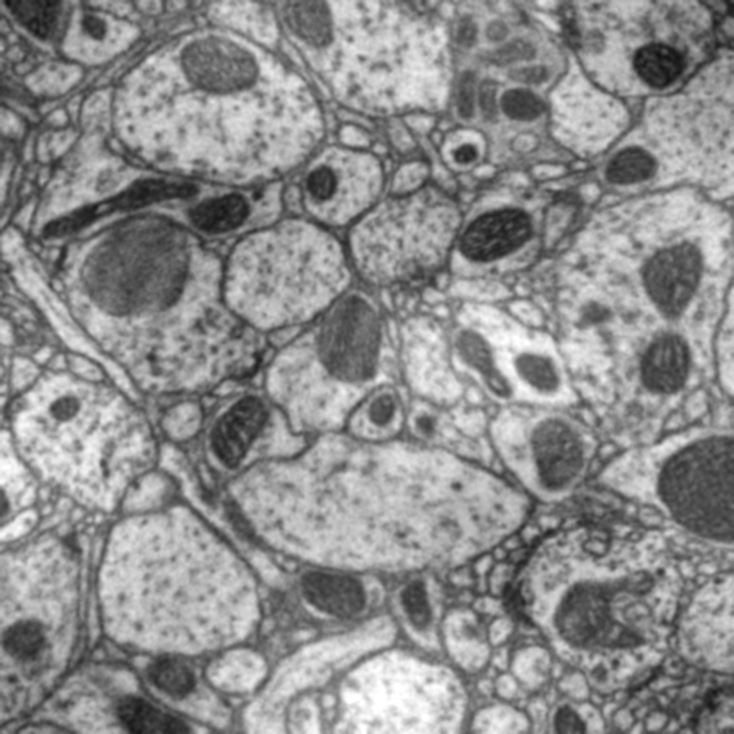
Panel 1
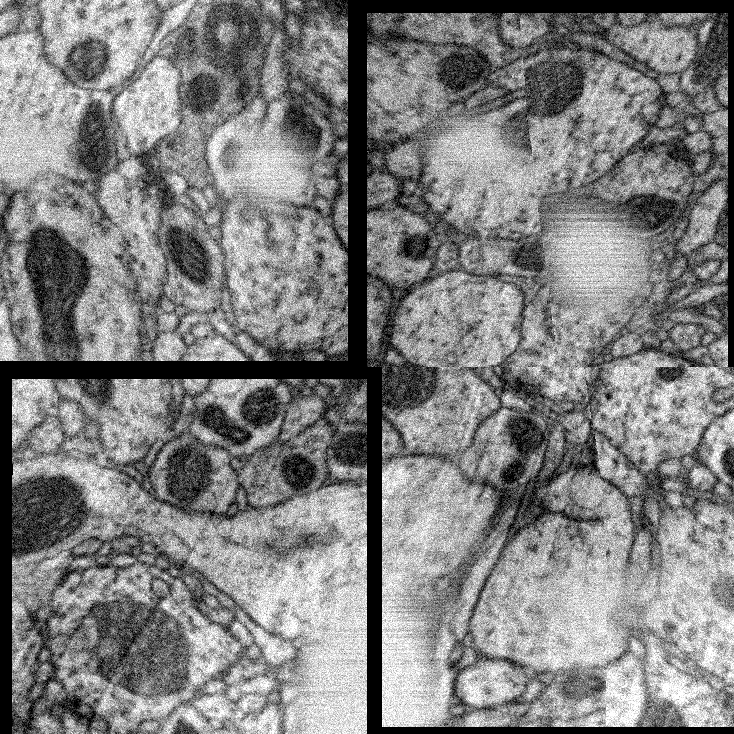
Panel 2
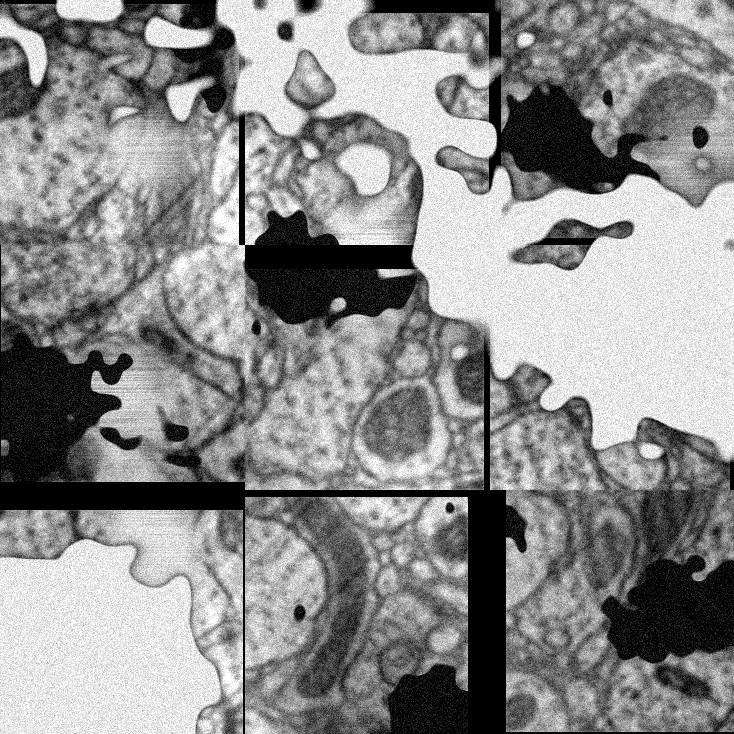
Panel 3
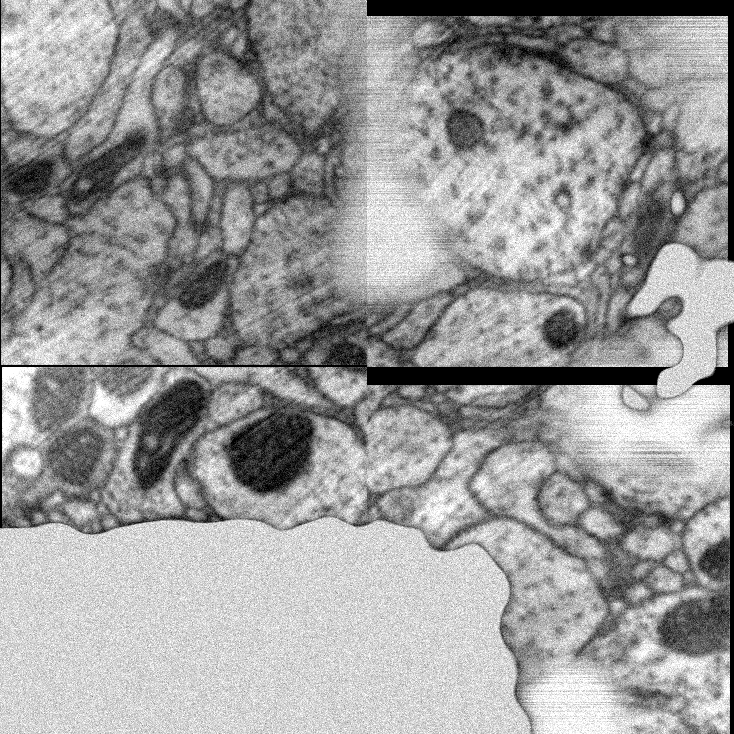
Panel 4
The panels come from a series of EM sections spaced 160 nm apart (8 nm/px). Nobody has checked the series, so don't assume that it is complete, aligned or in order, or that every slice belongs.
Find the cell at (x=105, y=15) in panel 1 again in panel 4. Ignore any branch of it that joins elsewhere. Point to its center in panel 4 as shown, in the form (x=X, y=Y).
(x=600, y=61)

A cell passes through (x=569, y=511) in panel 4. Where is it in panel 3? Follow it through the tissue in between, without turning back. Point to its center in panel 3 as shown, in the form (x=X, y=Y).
(x=582, y=701)

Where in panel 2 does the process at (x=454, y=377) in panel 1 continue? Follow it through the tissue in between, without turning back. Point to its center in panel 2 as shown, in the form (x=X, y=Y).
(x=303, y=412)

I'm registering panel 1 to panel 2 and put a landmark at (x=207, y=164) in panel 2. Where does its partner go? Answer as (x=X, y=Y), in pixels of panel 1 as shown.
(x=495, y=161)

